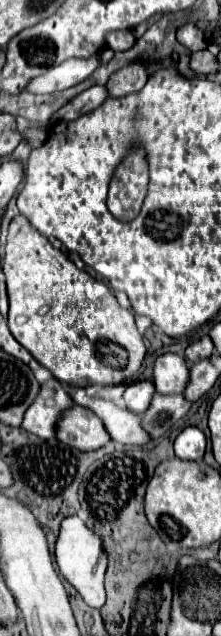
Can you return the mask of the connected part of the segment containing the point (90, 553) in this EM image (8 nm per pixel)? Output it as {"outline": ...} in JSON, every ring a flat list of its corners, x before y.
{"outline":[[69,516,61,522,61,532,59,532,57,546,55,546,55,558,57,558,57,566,59,566,61,574,77,588,77,592,83,596,83,600,91,608,99,610,105,604,103,578,105,578,105,570,107,570,107,554,103,554,99,536,95,536,81,522,79,516]]}

